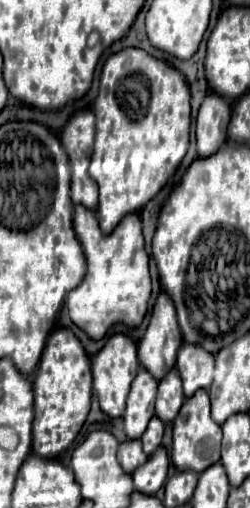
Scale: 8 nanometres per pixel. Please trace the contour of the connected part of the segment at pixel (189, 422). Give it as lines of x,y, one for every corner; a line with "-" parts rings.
197,391
191,399
187,399
173,421
171,463
177,471
195,471
201,473
207,467
219,461
219,445
221,445
221,427
209,415
209,395
207,391

